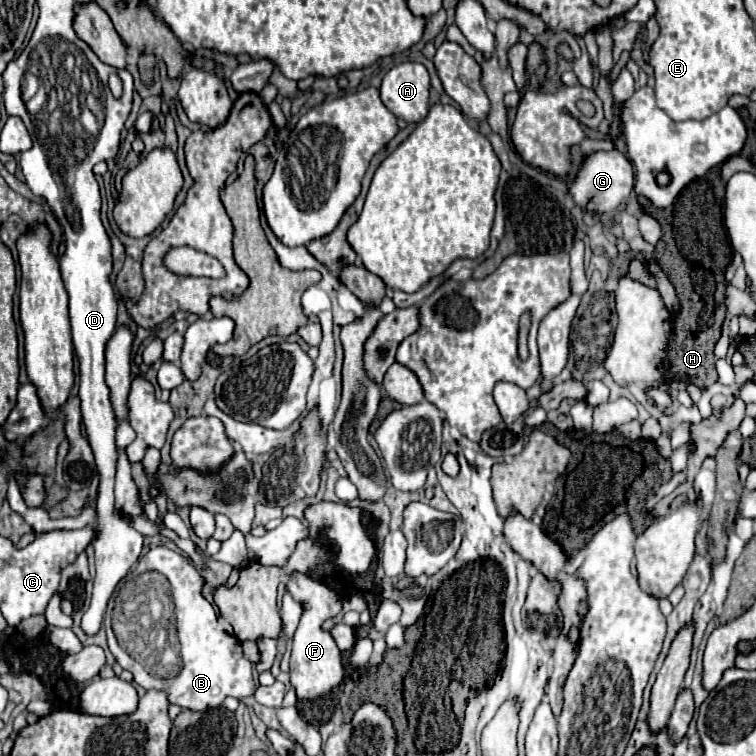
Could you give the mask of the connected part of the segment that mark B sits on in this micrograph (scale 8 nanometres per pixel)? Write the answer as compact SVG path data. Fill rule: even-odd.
M157 546L157 548L151 548L137 564L135 572L161 572L167 580L169 580L169 586L173 588L173 604L175 604L175 620L177 620L177 640L179 640L179 648L181 648L181 672L177 672L177 676L169 676L169 680L157 680L157 676L149 676L149 672L145 672L143 664L137 664L137 660L133 660L125 650L119 648L115 636L109 634L109 650L111 654L117 658L117 662L129 670L133 674L133 680L143 686L145 690L161 690L169 696L169 704L177 704L181 706L183 710L209 710L209 708L217 708L223 704L223 700L227 696L233 696L237 700L245 698L245 696L251 696L253 694L253 674L251 674L251 662L243 656L241 652L241 646L239 646L239 640L235 636L229 636L225 634L219 624L217 624L217 614L215 614L215 608L211 602L207 602L203 596L201 596L201 576L199 572L187 562L187 558L183 558L181 554L165 548L165 546Z

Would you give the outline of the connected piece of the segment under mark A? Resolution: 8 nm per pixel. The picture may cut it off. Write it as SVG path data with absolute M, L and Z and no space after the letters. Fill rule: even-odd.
M419 62L391 68L379 90L383 104L405 122L421 122L429 112L429 72Z

